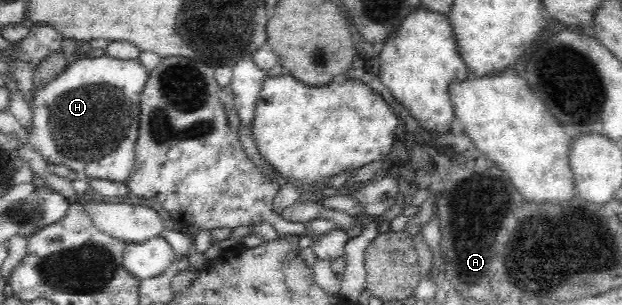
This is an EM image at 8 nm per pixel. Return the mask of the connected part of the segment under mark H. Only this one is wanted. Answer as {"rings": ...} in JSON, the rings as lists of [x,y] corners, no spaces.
{"rings":[[[99,56],[81,58],[66,64],[55,78],[34,86],[30,96],[31,126],[23,128],[25,138],[35,154],[48,163],[68,166],[81,176],[125,183],[135,161],[134,144],[138,137],[140,92],[148,72],[137,60]]]}

